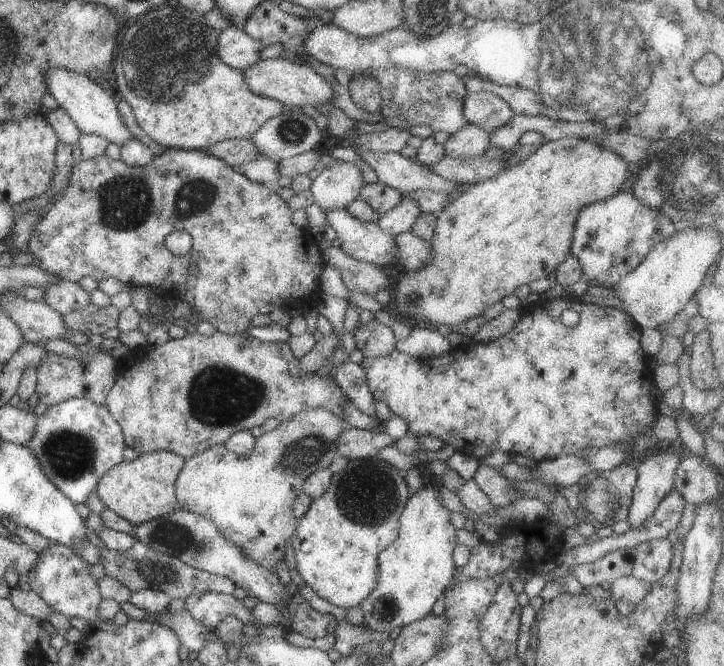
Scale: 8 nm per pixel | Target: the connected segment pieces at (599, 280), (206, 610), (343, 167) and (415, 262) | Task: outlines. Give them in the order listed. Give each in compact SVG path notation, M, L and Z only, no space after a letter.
M618 190L606 200L592 202L580 210L574 222L574 236L570 255L575 256L589 283L614 287L662 240L670 238L678 228L660 210L644 206L632 192Z
M206 592L198 596L188 596L185 598L184 610L188 611L196 622L208 628L216 628L226 616L235 616L244 625L254 625L252 612L233 594Z
M332 159L332 166L320 170L320 174L312 181L311 190L315 203L320 206L323 212L346 208L350 202L358 198L361 188L365 185L362 171L354 162Z
M411 230L394 236L393 250L397 254L400 265L404 266L404 270L408 270L407 272L422 270L422 266L426 268L432 258L430 243L418 238L416 234L412 234Z

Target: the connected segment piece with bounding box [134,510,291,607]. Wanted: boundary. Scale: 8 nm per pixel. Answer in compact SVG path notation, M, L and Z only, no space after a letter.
M183 510L172 511L166 516L134 525L134 538L155 548L159 553L176 556L188 566L229 578L237 587L244 589L246 595L256 597L258 601L277 607L288 606L291 601L290 594L286 592L286 587L277 574L246 558L246 552L240 546L228 542L214 526L214 522L202 515Z

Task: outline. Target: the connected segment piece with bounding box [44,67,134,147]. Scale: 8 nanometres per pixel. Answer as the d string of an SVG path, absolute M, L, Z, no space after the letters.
M53 67L46 70L44 82L46 82L48 92L54 96L59 106L70 115L82 133L98 134L98 136L102 134L102 138L106 138L110 144L118 144L121 147L134 137L120 118L117 99L110 96L88 76L76 74L66 68Z

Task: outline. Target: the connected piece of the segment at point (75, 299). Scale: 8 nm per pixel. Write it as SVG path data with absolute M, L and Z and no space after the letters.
M56 280L56 284L50 284L44 289L44 302L62 316L74 310L82 310L90 303L90 293L80 284L70 280Z

